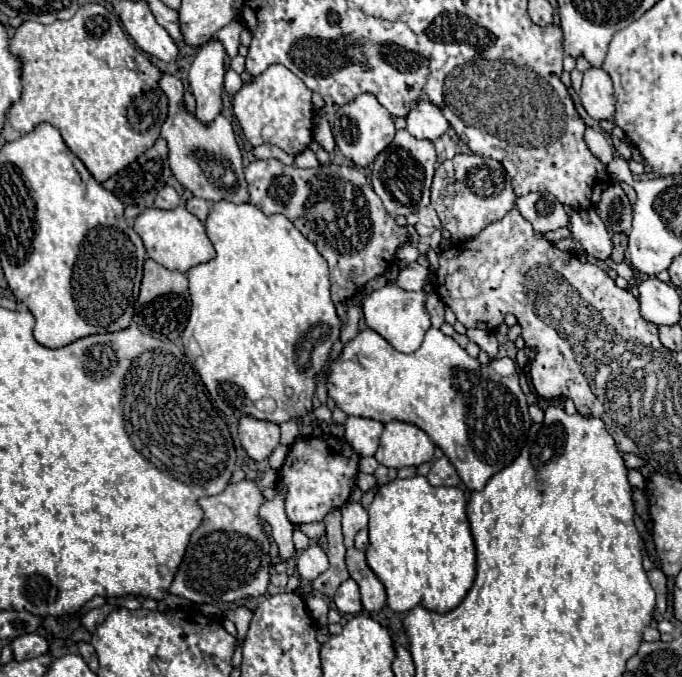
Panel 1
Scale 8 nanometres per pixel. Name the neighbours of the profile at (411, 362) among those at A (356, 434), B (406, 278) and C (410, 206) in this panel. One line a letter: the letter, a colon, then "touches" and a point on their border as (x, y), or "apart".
A: touches (367, 417)
B: apart
C: apart

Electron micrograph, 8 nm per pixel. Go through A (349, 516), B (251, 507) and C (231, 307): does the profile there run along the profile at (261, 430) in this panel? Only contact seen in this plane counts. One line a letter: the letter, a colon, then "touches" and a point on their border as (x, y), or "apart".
A: apart
B: apart
C: touches (258, 418)

